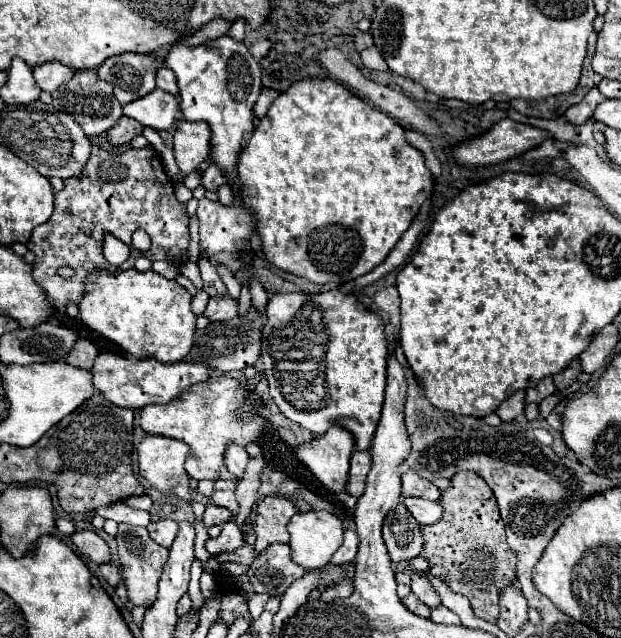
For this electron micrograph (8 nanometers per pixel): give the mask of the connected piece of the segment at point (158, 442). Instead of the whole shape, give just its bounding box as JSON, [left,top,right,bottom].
[137,435,189,501]

